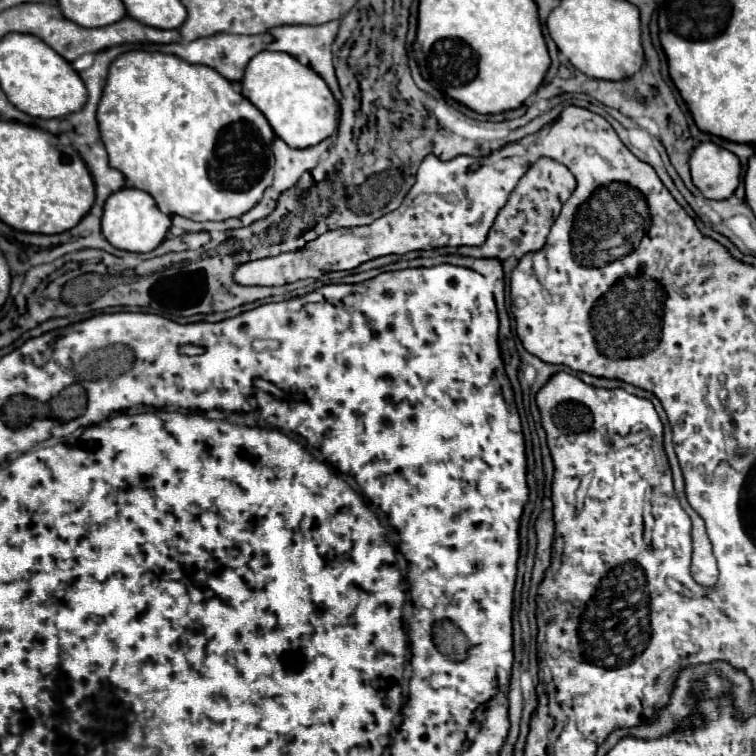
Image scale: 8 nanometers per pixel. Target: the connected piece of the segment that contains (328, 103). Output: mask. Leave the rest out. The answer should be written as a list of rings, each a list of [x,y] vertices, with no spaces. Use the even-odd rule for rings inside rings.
[[[264,50],[246,66],[242,78],[242,96],[246,96],[270,122],[274,134],[290,148],[316,146],[338,128],[338,104],[326,82],[308,66],[286,52]]]

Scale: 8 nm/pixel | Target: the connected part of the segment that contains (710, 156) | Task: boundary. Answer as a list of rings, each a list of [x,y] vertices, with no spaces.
[[[702,142],[690,158],[692,180],[698,190],[712,200],[730,198],[740,184],[740,160],[730,150],[714,144]]]

